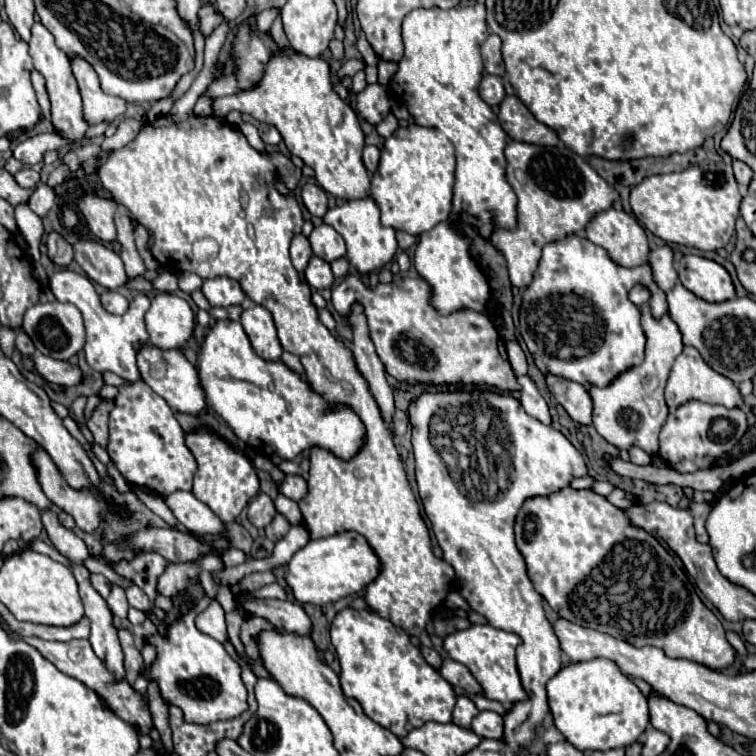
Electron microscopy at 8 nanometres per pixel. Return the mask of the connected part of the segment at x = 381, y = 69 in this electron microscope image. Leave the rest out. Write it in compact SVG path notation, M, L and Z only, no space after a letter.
M380 61L378 63L378 83L388 83L392 79L392 75L396 73L396 63L390 61Z

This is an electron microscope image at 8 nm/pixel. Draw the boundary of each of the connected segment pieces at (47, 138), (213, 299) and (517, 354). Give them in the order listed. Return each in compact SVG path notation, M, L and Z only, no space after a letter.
M54 131L54 133L44 133L44 135L32 135L24 141L18 141L12 152L13 157L16 157L18 161L22 161L26 165L36 165L44 159L46 151L60 149L60 147L66 147L66 145L72 145L72 141L64 139L62 135L58 135Z
M228 277L206 279L204 285L202 285L202 291L204 291L204 295L206 295L206 299L210 301L212 307L240 305L246 299L240 285L234 279L228 279Z
M508 341L506 349L508 349L508 357L510 357L510 363L512 363L516 375L524 375L528 365L526 365L526 357L524 357L524 351L520 349L520 345L516 341Z

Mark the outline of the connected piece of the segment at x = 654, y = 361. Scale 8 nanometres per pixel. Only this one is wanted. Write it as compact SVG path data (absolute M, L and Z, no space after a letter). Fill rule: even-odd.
M634 289L630 293L630 299L642 307L642 329L646 333L646 357L644 363L638 367L632 367L624 371L624 375L618 375L608 387L592 387L590 395L594 399L594 413L592 413L592 425L596 431L614 447L618 449L630 449L632 445L644 449L648 455L658 453L658 433L660 427L666 423L668 407L664 401L664 385L668 379L668 373L672 369L674 359L682 353L682 337L676 327L676 323L664 315L660 321L652 319L646 307L646 293L642 289Z

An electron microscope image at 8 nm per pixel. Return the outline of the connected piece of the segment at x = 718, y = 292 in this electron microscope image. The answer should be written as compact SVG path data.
M684 255L678 265L680 283L704 301L728 301L736 297L730 273L716 261L700 255Z

